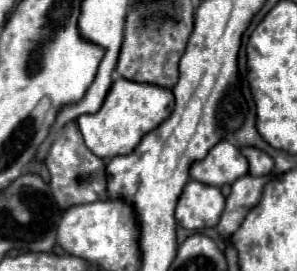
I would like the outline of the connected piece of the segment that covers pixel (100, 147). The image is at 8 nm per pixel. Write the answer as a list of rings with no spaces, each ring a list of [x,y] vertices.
[[[120,77],[110,87],[102,109],[94,115],[78,117],[76,123],[84,135],[88,149],[102,159],[106,159],[106,157],[112,159],[116,155],[128,155],[146,133],[150,133],[164,119],[170,117],[172,107],[174,107],[174,95],[170,89],[150,85],[150,83],[126,81]]]

